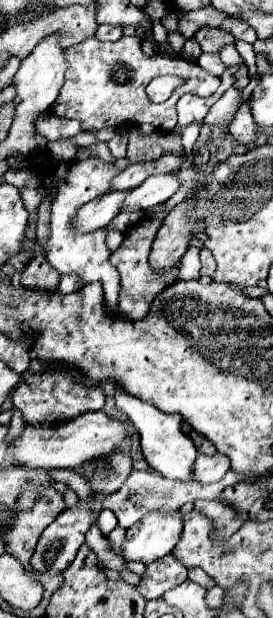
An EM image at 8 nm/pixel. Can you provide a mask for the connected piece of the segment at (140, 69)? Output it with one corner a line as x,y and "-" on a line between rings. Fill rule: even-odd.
95,37
85,39
67,49
69,71
65,77
65,85
51,111
59,117
77,119
83,125
83,131
101,129
107,125
141,125
151,123
159,131
173,131
177,125
175,103
183,93
195,93
199,97
209,97
221,85
221,79
201,69
195,61
187,61
183,57
163,57
159,53
147,57
141,49
139,37
121,37
115,43
103,43
-
157,75
179,75
185,79
181,87
169,97
169,101
155,105
147,99
145,87

